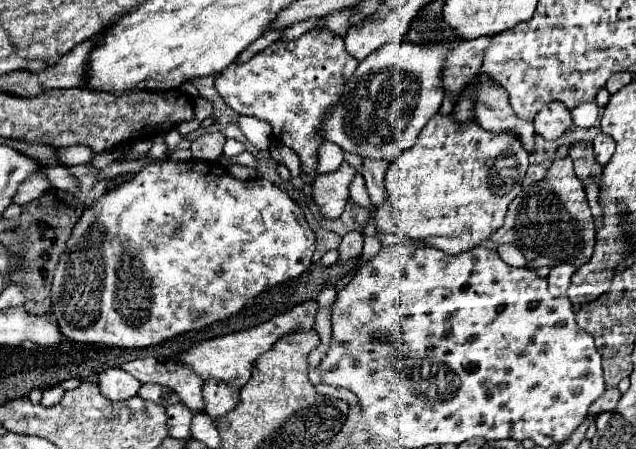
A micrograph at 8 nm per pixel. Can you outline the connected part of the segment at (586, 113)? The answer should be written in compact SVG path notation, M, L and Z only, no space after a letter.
M590 101L590 103L582 103L576 109L572 109L572 119L578 127L592 127L598 119L598 113L600 113L598 105Z

